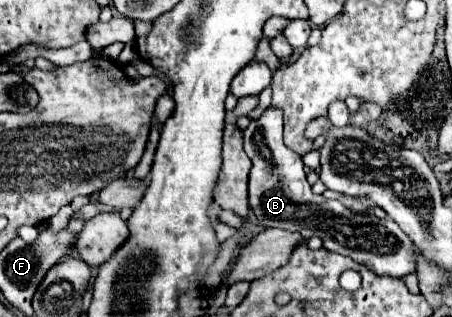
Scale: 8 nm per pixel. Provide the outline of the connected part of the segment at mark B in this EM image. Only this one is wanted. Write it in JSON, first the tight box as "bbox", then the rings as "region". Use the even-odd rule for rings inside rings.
{"bbox":[243,107,415,277],"region":[[[269,107],[257,121],[251,121],[249,127],[243,131],[245,137],[245,153],[253,161],[251,173],[249,173],[249,207],[255,213],[255,217],[265,225],[265,227],[277,227],[285,229],[291,233],[299,233],[303,239],[319,237],[323,241],[323,247],[327,251],[351,257],[353,261],[367,265],[373,273],[379,275],[389,275],[389,277],[405,277],[415,271],[415,261],[413,261],[413,243],[411,239],[399,229],[399,225],[391,219],[377,219],[375,215],[361,215],[349,211],[341,201],[329,201],[325,197],[317,197],[311,191],[311,185],[305,179],[303,171],[303,161],[301,157],[287,149],[283,143],[283,113],[279,109]]]}

